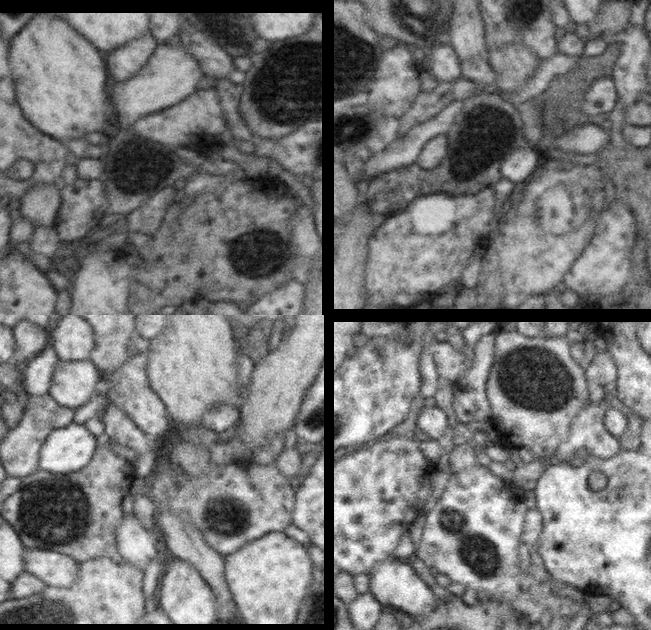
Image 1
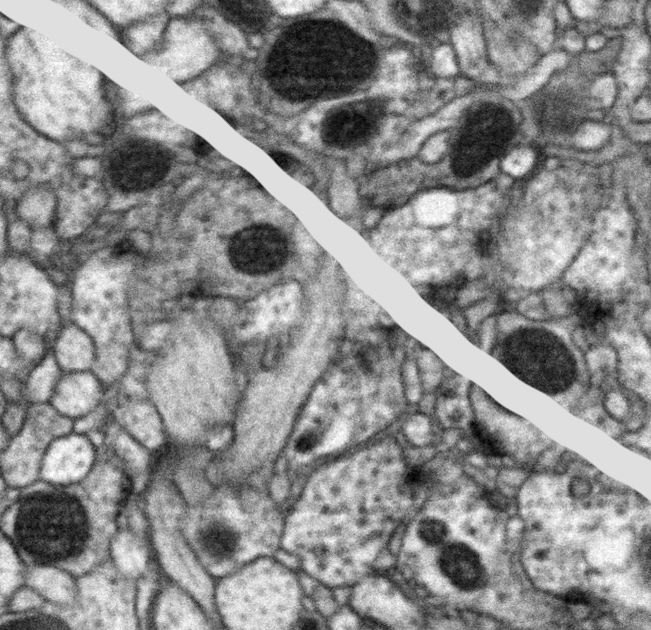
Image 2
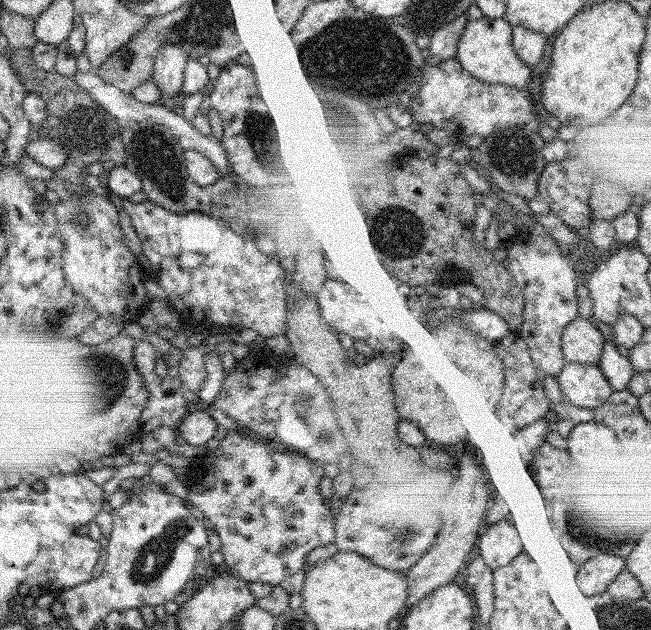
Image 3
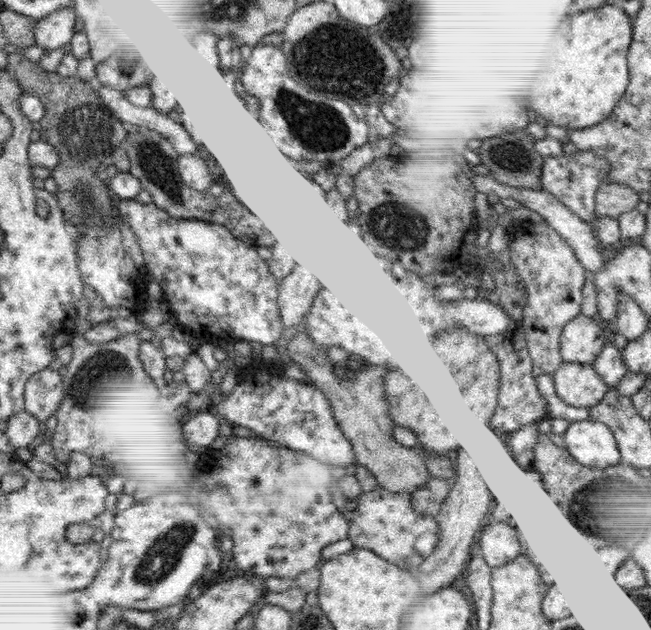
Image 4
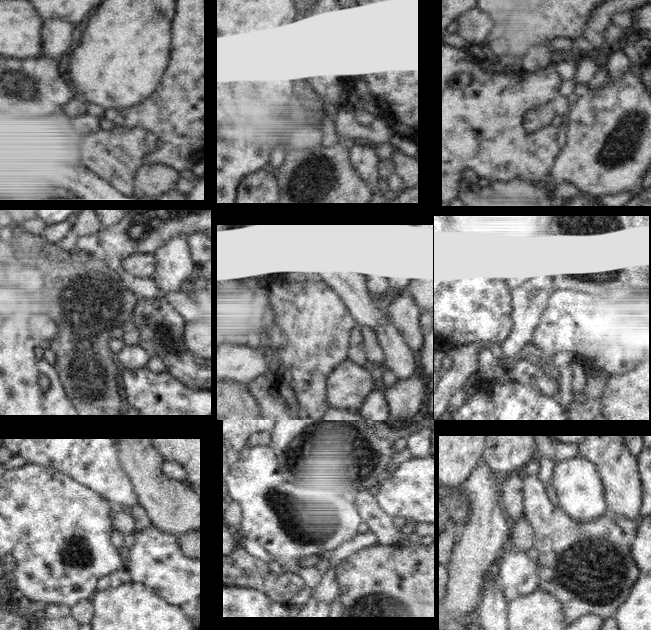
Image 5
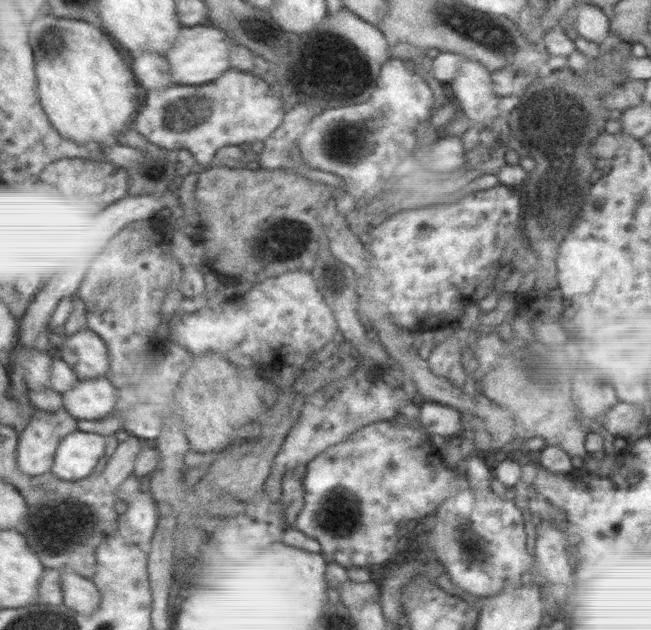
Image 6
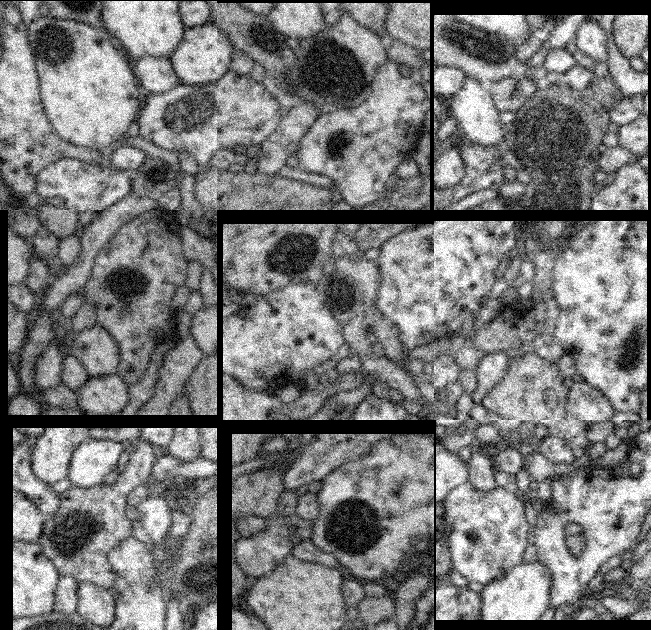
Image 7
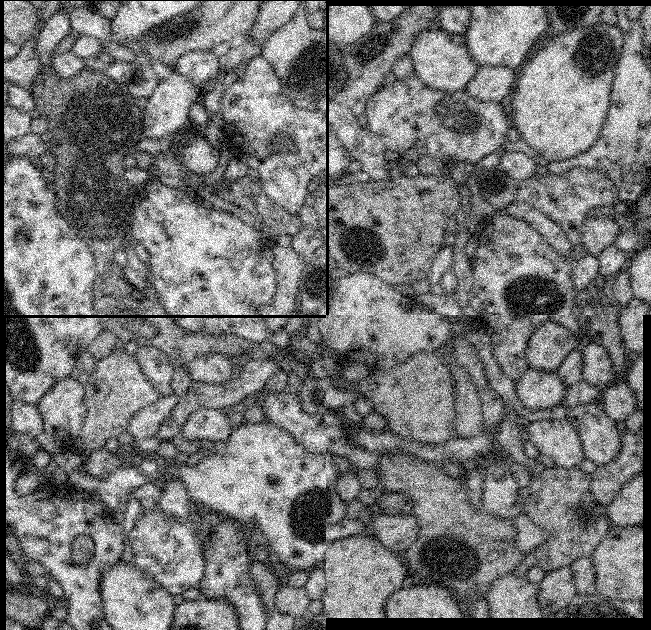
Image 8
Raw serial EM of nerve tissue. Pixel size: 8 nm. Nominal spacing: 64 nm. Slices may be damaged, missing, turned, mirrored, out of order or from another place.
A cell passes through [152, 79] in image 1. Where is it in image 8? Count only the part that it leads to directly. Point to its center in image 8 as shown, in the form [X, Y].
[441, 60]

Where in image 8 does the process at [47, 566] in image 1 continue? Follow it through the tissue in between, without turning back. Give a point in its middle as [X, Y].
[557, 590]

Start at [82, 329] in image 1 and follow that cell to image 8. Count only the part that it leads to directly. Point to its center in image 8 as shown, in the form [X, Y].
[548, 346]

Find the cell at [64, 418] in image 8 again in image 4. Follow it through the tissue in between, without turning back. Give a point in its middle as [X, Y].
[44, 393]

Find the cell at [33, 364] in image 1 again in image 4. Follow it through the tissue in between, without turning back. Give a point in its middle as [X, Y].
[610, 365]

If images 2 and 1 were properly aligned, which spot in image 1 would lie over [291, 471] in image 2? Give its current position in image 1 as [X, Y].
[300, 450]

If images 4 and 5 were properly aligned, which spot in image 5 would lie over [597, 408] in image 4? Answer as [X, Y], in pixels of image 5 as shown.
[587, 442]

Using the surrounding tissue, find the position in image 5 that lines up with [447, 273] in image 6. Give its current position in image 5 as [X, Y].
[403, 89]

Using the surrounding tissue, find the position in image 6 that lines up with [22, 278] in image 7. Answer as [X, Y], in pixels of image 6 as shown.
[15, 283]

